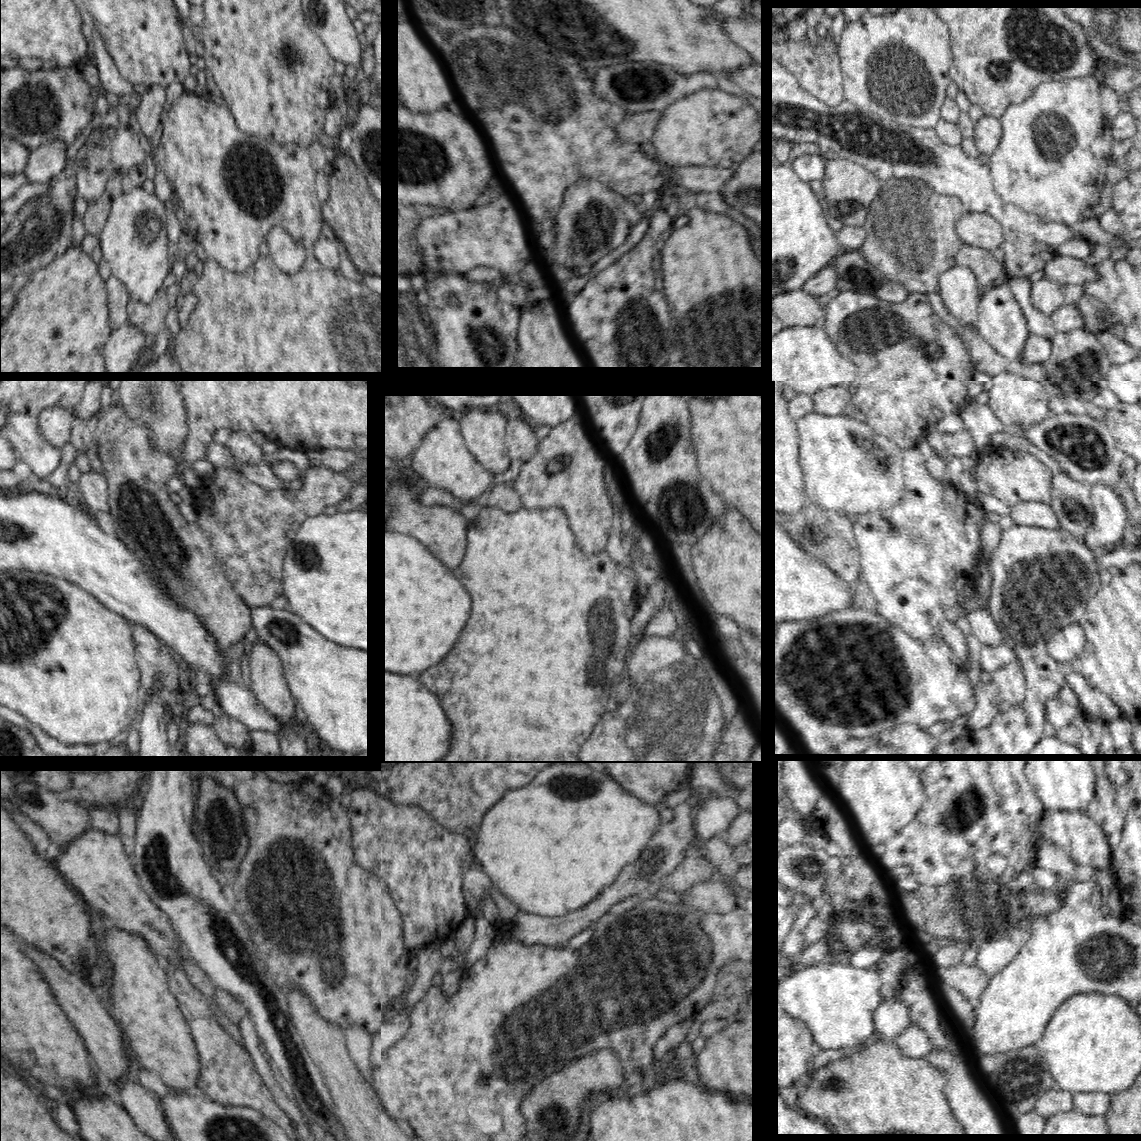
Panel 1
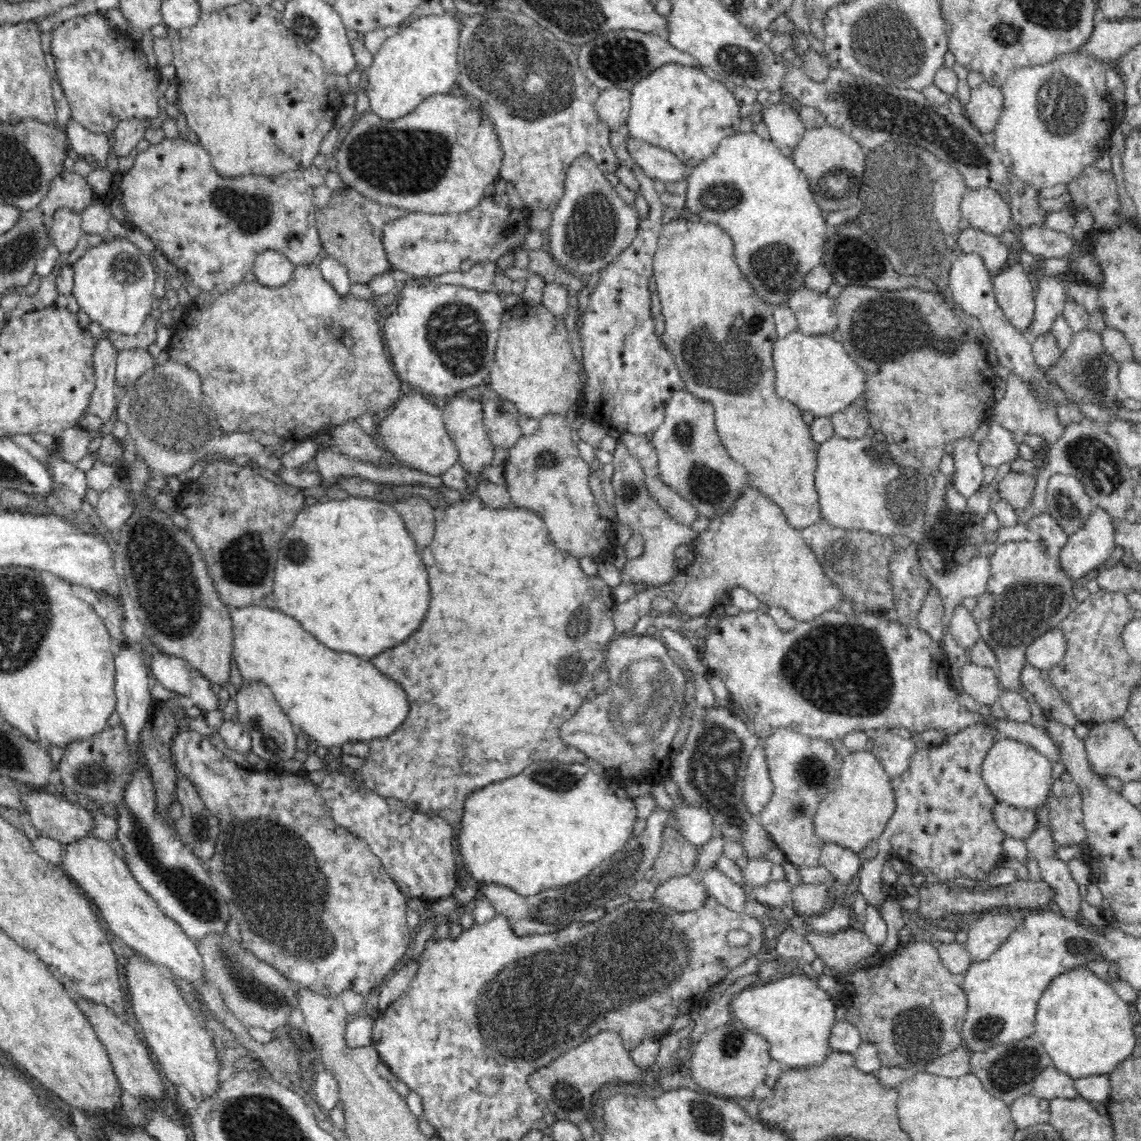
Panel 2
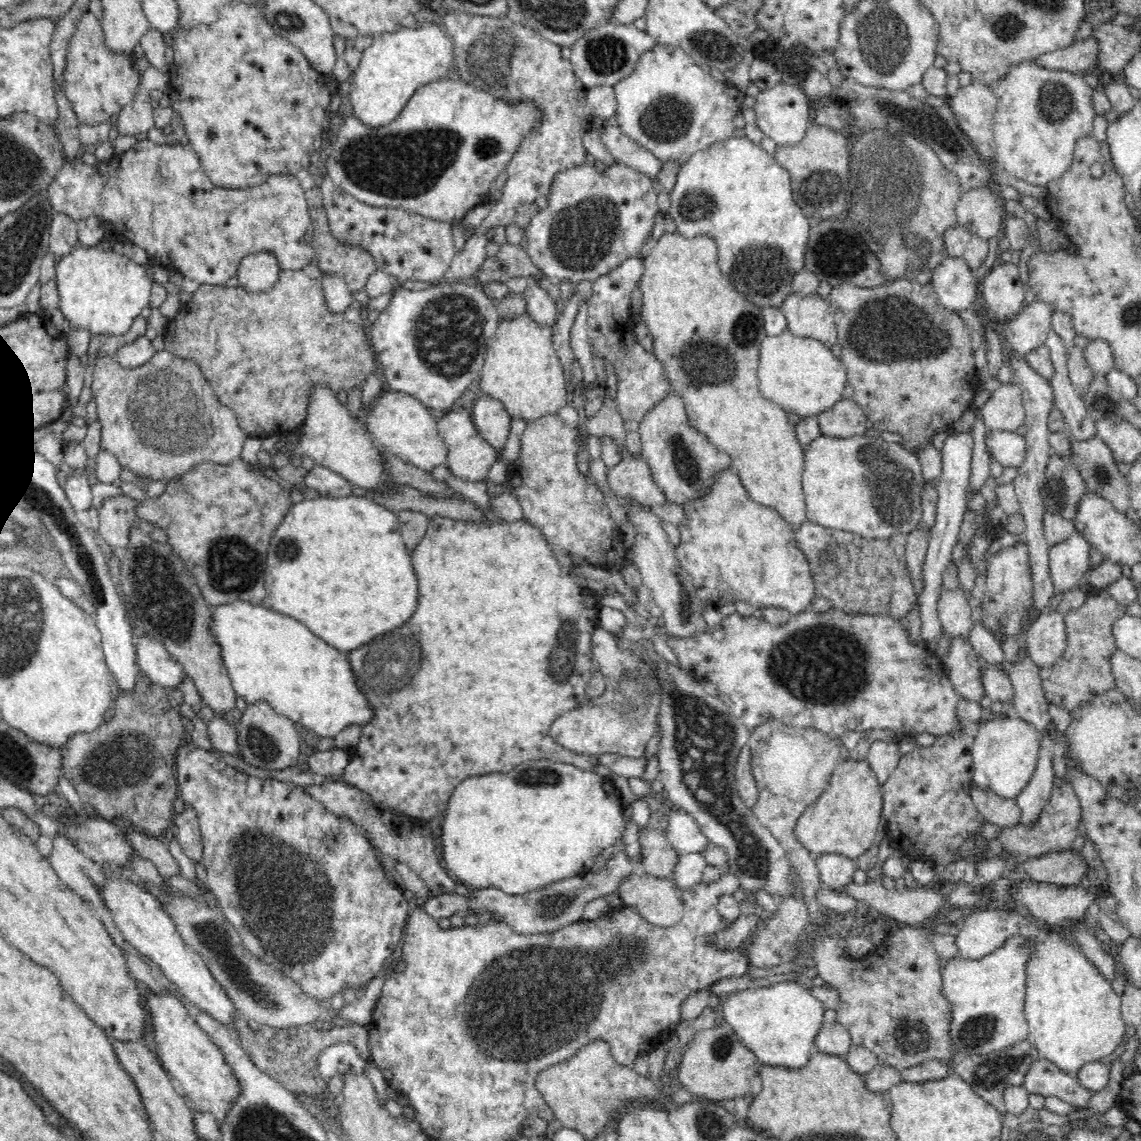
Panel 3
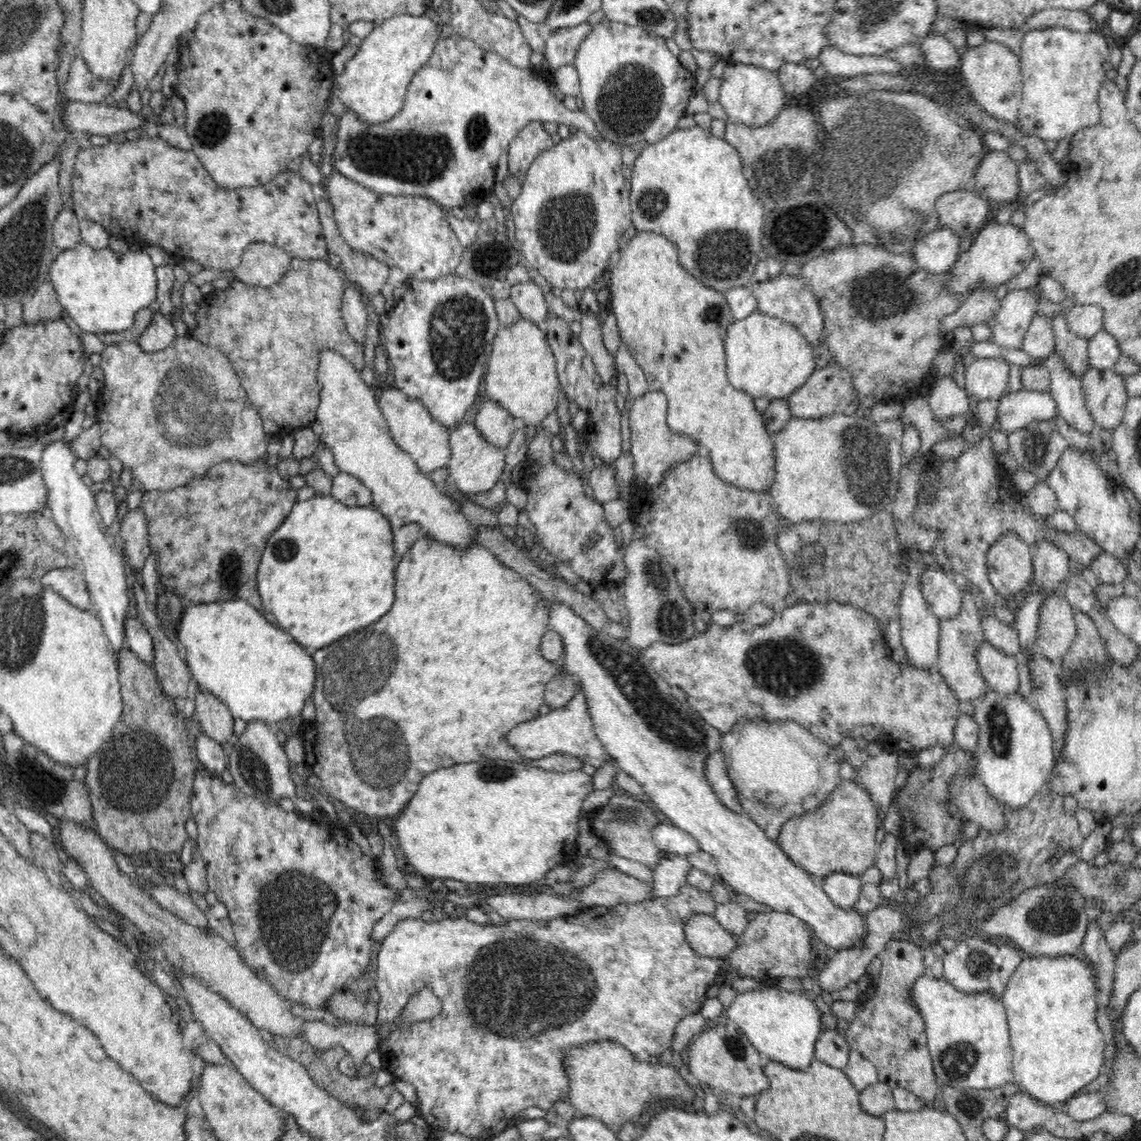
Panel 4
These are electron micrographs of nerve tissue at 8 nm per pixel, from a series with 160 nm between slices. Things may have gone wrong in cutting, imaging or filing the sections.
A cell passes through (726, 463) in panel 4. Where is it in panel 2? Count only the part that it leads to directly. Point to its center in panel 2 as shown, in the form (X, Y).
(715, 327)

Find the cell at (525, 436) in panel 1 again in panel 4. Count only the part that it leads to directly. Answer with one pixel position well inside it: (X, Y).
(496, 425)

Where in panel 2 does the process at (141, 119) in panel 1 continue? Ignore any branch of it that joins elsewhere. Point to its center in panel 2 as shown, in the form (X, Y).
(128, 133)

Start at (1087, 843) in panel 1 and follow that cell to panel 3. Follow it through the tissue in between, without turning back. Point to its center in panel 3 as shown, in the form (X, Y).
(1003, 813)

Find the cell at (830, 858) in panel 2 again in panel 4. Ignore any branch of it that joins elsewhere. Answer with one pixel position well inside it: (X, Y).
(843, 890)

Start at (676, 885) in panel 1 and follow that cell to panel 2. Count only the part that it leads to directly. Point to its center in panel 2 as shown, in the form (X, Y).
(678, 859)

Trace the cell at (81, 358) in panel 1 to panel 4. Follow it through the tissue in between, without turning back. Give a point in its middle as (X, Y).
(25, 387)

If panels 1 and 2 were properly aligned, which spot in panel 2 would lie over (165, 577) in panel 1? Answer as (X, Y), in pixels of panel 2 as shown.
(163, 578)

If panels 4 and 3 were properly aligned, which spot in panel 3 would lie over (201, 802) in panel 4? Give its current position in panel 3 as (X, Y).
(196, 784)

